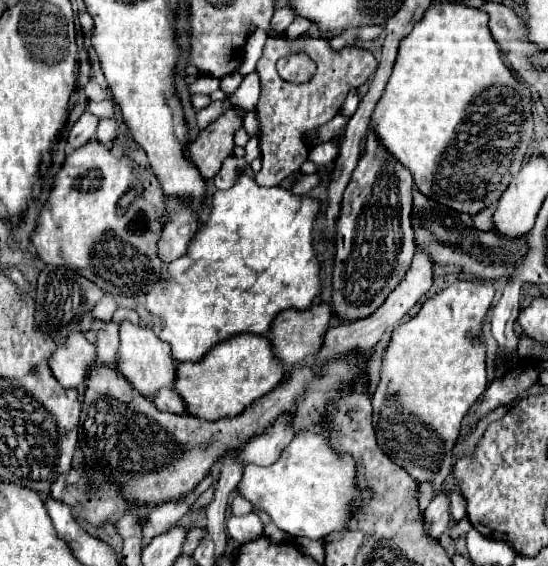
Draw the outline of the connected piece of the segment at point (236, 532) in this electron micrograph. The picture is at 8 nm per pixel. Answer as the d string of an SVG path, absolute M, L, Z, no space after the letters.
M255 513L243 517L231 517L227 521L227 529L229 537L239 537L239 543L247 543L263 535L263 525Z

